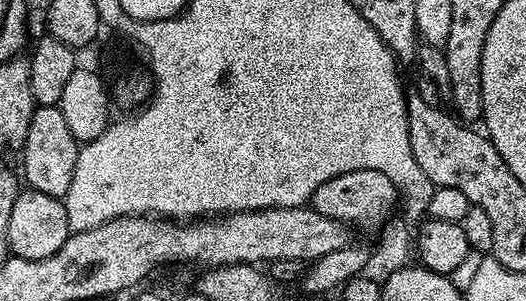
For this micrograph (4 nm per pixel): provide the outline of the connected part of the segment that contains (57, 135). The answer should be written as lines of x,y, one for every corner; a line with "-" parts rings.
38,105
32,115
32,123
28,123
28,135
24,139
20,156
22,156
22,173
26,176
25,184
36,191
44,191
44,195
65,198
68,187
72,187
72,171
76,171
76,159
80,143
72,135
68,122
65,121
64,115
58,110
57,105

